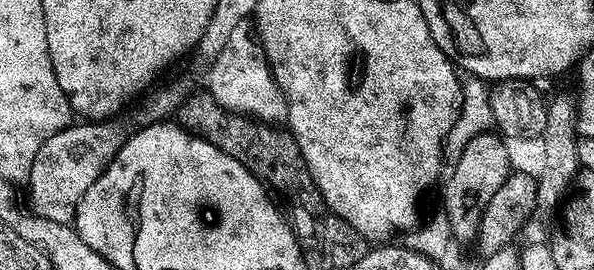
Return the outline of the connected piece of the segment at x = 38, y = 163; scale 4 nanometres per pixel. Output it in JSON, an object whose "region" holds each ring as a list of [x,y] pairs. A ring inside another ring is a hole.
{"region":[[[72,123],[67,129],[52,135],[52,139],[40,147],[40,155],[36,155],[32,163],[28,178],[30,212],[52,223],[71,224],[76,215],[76,206],[80,199],[84,199],[84,191],[88,191],[88,187],[100,179],[126,138],[125,132],[113,129],[110,123]]]}

